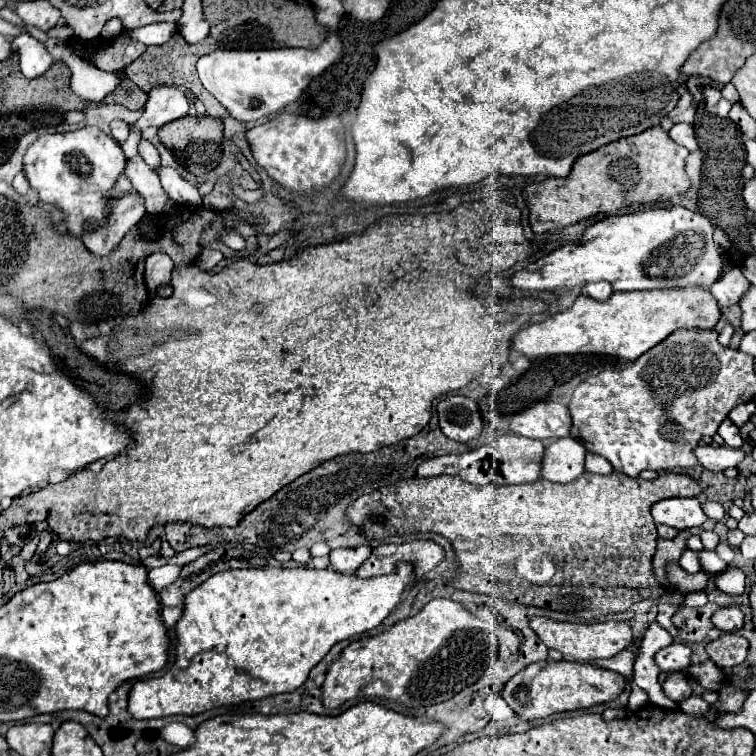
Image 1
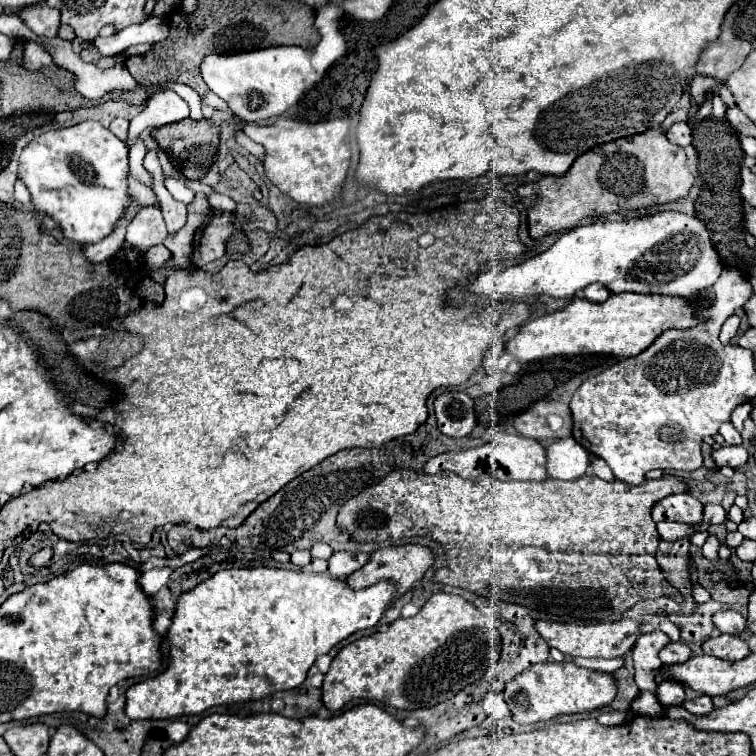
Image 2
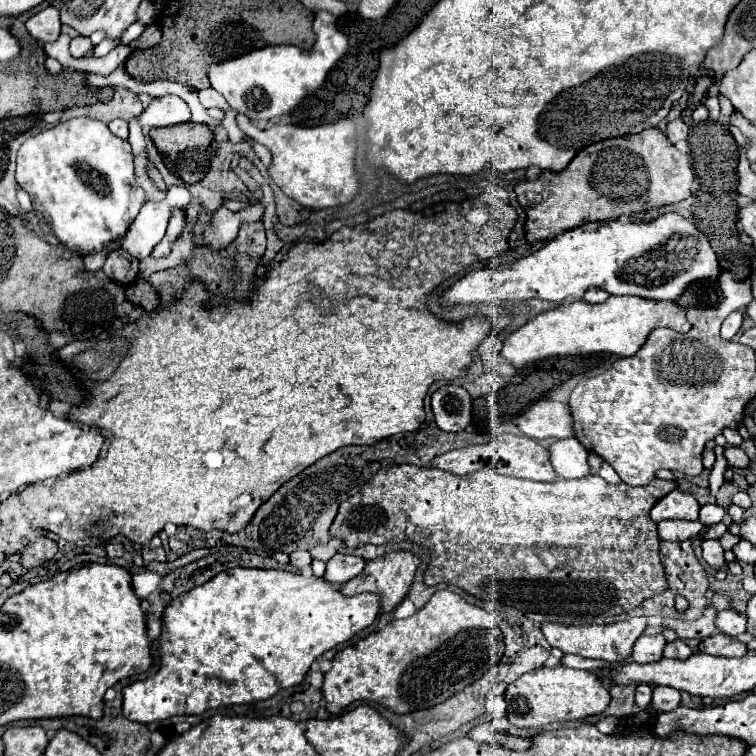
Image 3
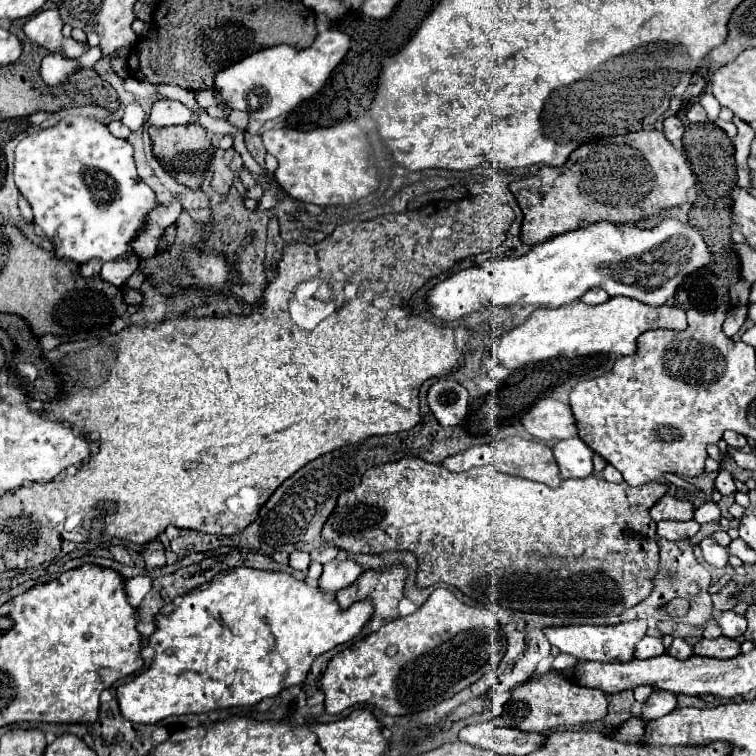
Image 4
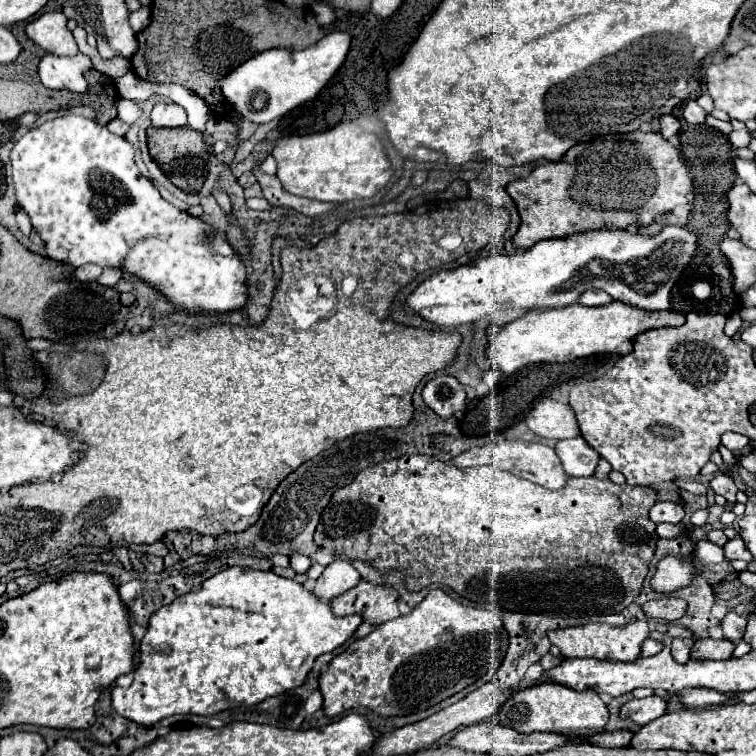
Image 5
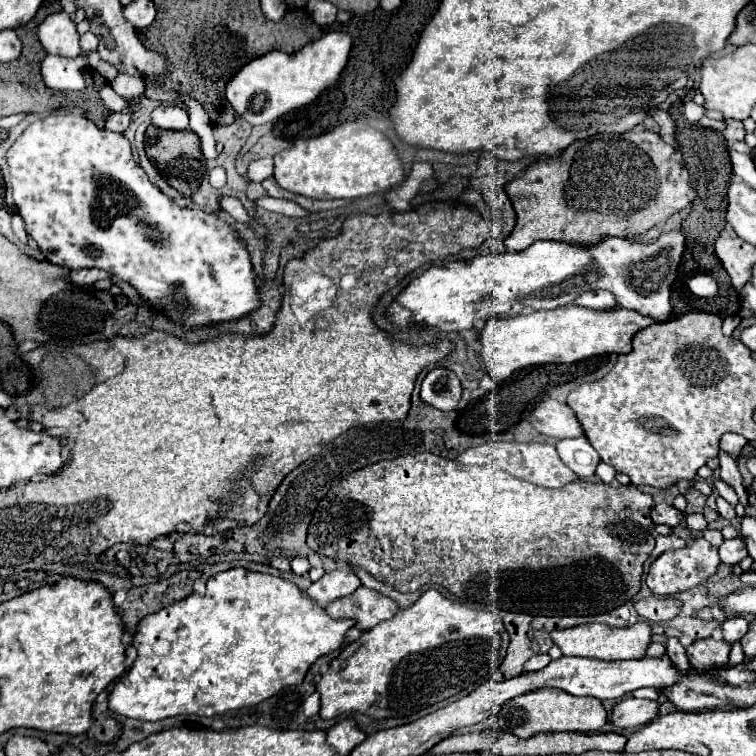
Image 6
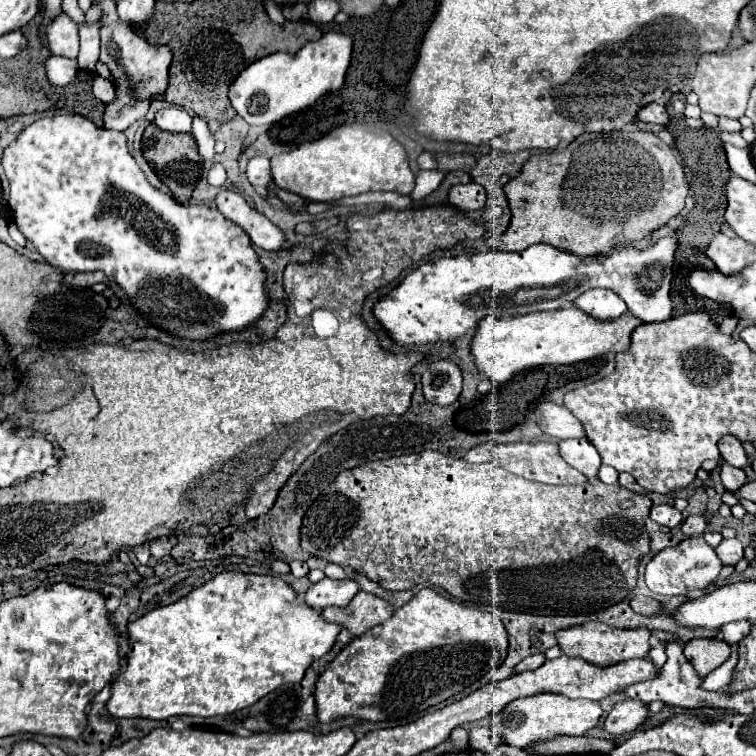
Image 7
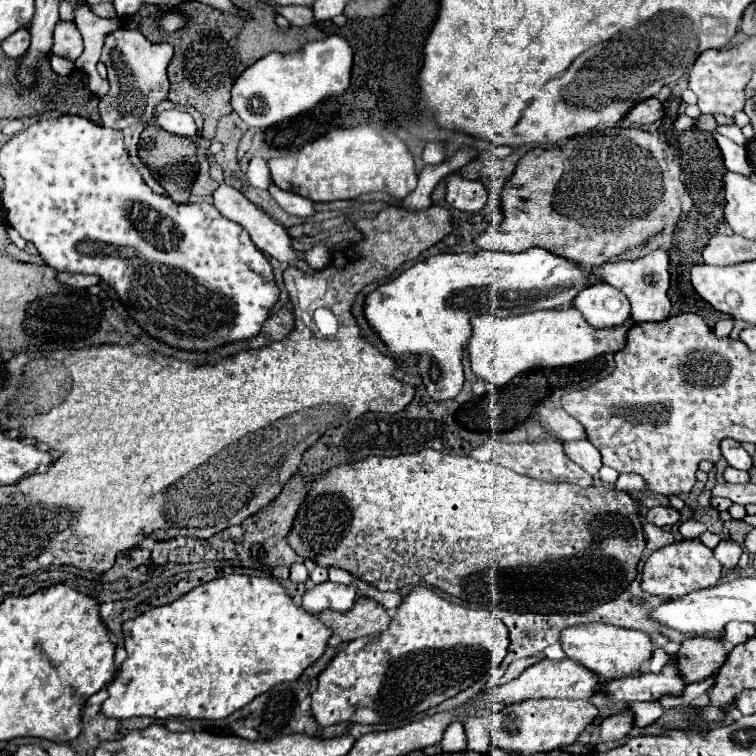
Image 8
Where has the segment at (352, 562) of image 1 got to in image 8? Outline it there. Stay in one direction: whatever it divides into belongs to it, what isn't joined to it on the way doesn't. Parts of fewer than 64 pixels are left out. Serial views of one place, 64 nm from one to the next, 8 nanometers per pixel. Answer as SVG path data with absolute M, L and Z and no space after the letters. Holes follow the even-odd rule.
M326 580L322 584L316 584L314 588L310 588L304 594L302 608L312 614L320 614L326 608L346 612L352 608L354 600L356 600L356 586L352 586L352 584L344 586L344 584Z

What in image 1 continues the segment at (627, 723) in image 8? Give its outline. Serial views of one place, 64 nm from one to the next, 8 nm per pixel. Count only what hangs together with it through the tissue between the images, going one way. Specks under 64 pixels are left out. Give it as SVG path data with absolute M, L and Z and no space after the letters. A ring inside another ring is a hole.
M672 672L666 676L666 680L662 682L664 694L668 698L672 698L674 702L680 702L688 696L692 696L692 680L688 680L688 676L684 676L684 672Z

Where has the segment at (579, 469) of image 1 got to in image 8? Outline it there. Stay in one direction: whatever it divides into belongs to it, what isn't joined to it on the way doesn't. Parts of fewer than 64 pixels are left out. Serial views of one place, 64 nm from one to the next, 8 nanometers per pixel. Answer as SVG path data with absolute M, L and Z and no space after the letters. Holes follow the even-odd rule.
M588 440L564 442L564 452L574 464L584 468L592 478L598 478L598 470L602 468L602 458L600 452Z

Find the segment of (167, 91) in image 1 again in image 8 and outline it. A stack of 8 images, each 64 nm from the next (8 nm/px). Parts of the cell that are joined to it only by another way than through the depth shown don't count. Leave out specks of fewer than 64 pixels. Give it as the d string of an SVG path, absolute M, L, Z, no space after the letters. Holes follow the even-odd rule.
M180 108L160 112L156 116L156 122L160 128L168 130L170 134L178 134L178 136L194 136L196 134L194 118L186 110L180 110Z

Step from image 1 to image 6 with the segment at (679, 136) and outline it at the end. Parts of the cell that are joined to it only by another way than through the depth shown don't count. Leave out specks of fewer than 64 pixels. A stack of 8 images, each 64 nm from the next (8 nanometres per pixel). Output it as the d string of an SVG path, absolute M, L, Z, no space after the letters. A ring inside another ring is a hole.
M652 110L652 116L654 116L654 120L660 124L660 128L662 128L662 136L664 134L674 134L674 130L676 130L676 122L672 120L672 116L668 114L668 112L664 112L664 110Z

